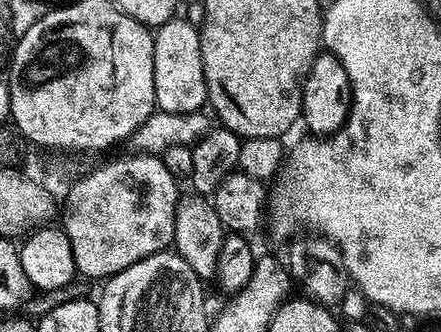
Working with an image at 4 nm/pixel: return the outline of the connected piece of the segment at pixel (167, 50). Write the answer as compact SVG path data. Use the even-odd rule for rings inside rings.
M185 17L169 19L153 32L154 37L154 102L157 110L168 113L192 113L203 110L207 106L206 82L204 81L204 65L200 53L199 28L190 24Z

